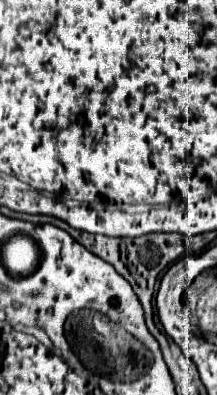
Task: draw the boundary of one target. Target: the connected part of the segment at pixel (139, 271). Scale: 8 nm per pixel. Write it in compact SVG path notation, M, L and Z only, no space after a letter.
M81 231L79 239L77 239L77 241L79 241L83 247L87 247L91 253L95 253L95 255L99 255L101 259L105 259L107 263L111 263L111 265L117 269L117 273L123 275L123 277L133 285L133 289L135 289L135 293L137 293L137 297L139 297L139 301L141 301L141 305L143 305L143 309L145 309L147 327L149 327L149 331L153 333L153 337L159 341L167 365L169 365L169 363L177 363L177 359L175 359L175 357L171 355L171 351L169 351L167 337L165 337L165 335L155 327L155 323L153 323L153 305L151 305L151 301L153 301L153 289L155 289L155 281L157 281L159 273L161 273L169 263L175 261L175 243L177 243L177 239L179 239L179 237L177 237L175 233L149 233L149 235L135 237L135 239L129 239L129 237L121 239L121 237L91 235L91 233L87 233L87 231Z

